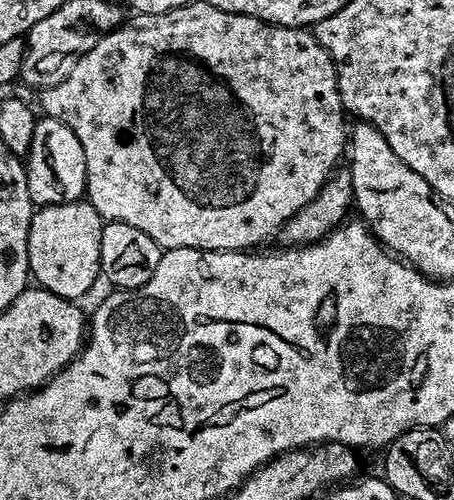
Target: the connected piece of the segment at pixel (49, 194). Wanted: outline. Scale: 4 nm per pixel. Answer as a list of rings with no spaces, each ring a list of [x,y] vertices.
[[[38,117],[31,136],[31,148],[24,155],[27,188],[31,200],[38,207],[64,202],[76,202],[85,194],[85,153],[79,136],[58,118]]]

